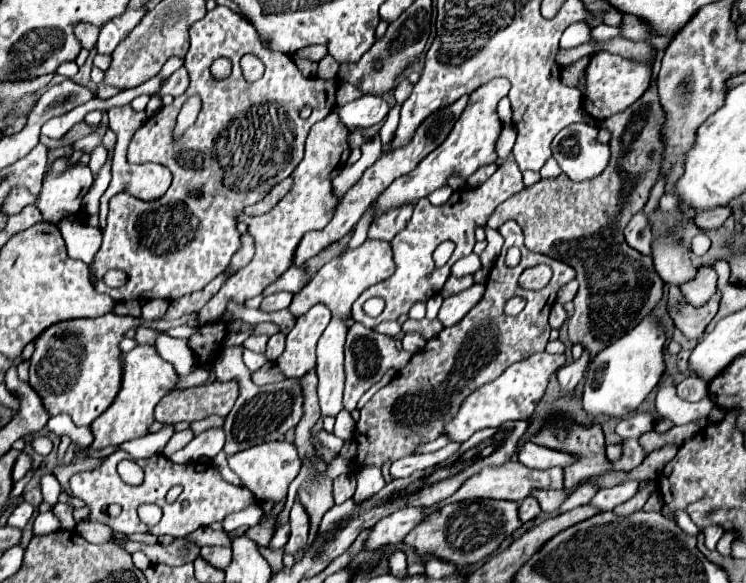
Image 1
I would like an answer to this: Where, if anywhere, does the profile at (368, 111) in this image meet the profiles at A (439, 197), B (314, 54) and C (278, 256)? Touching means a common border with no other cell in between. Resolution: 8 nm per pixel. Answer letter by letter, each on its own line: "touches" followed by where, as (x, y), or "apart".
A: apart
B: apart
C: touches (340, 120)

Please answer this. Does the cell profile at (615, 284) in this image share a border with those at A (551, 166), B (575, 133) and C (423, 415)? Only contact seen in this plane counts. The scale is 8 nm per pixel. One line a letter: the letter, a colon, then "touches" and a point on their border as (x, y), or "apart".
A: touches (552, 178)
B: touches (593, 177)
C: touches (538, 252)

